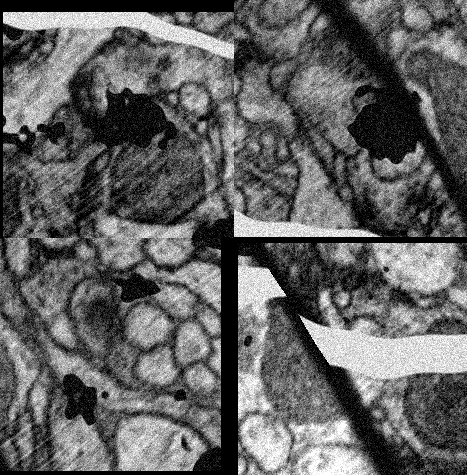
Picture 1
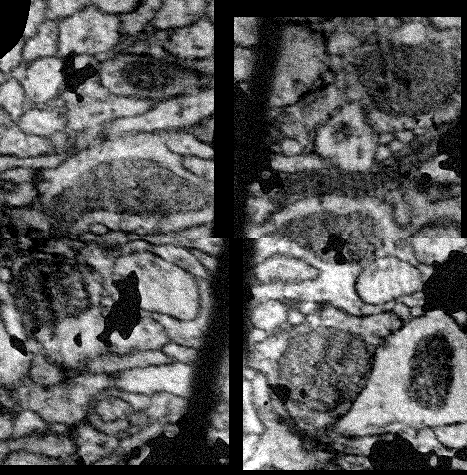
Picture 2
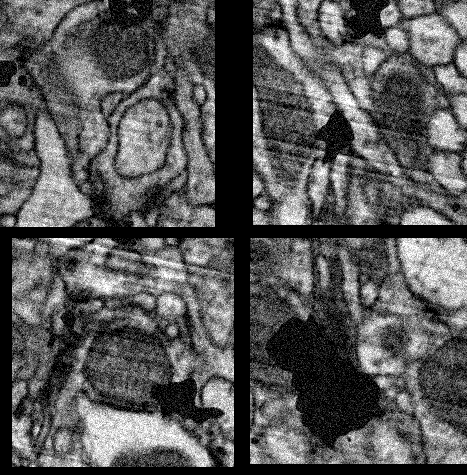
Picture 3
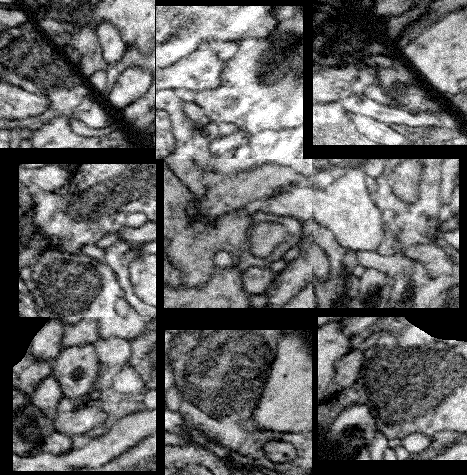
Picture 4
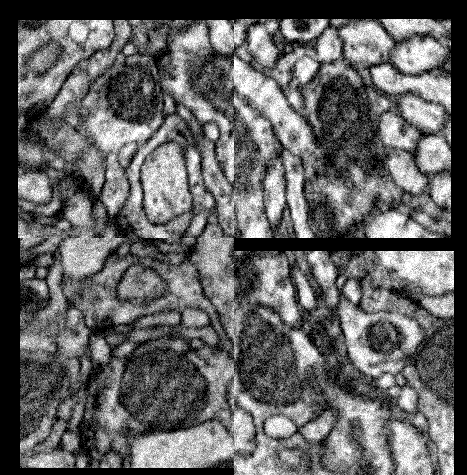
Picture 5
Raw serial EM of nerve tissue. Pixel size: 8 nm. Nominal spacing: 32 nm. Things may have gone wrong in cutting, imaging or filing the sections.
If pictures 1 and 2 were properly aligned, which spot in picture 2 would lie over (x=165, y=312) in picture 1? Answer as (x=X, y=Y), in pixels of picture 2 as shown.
(x=188, y=26)

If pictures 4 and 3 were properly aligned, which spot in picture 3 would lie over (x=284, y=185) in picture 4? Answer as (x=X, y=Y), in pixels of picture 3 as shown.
(x=65, y=126)

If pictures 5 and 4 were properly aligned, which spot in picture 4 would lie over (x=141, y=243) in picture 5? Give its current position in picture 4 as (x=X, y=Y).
(x=370, y=164)

